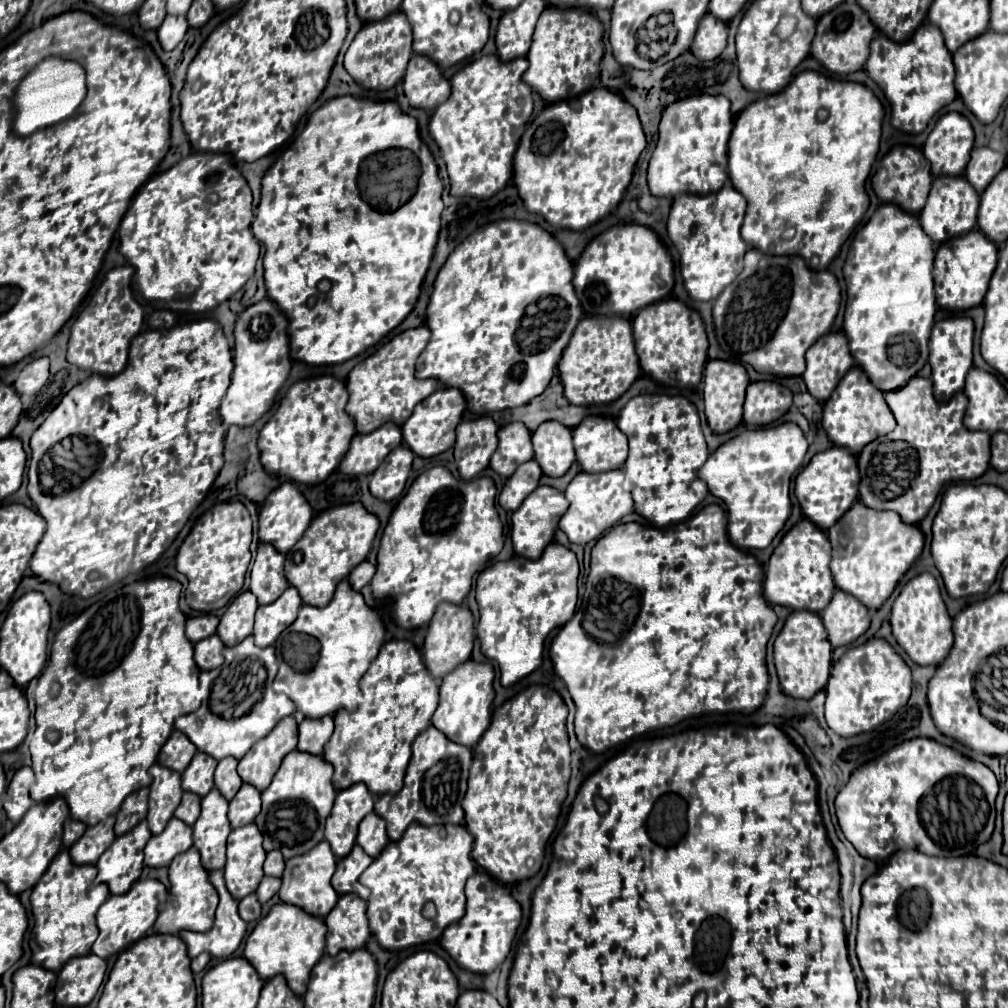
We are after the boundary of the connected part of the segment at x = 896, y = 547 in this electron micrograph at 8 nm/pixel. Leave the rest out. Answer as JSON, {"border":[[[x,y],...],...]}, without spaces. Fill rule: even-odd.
{"border":[[[852,506],[832,526],[832,576],[836,588],[858,598],[868,610],[878,610],[894,592],[900,576],[922,554],[924,534],[918,526],[904,524],[896,512],[880,512],[864,506]]]}

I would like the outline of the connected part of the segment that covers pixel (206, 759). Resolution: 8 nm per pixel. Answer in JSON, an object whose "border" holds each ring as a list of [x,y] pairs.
{"border":[[[198,752],[188,764],[188,768],[182,772],[182,790],[194,792],[204,798],[214,788],[216,764],[218,762],[212,756]]]}

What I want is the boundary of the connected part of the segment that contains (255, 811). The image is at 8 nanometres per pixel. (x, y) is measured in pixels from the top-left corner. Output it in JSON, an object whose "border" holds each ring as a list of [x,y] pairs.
{"border":[[[242,784],[238,794],[230,800],[228,820],[232,828],[254,822],[258,814],[260,814],[260,792],[250,784]]]}

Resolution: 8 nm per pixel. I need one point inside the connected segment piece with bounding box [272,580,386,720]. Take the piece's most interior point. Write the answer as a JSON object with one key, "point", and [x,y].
{"point":[351,633]}

